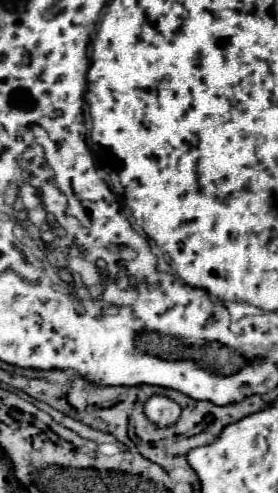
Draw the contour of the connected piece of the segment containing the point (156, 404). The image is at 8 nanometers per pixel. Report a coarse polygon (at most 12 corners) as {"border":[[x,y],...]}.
{"border":[[151,396],[145,416],[159,428],[173,426],[181,406],[167,396]]}

